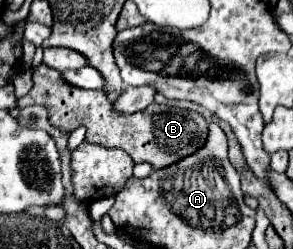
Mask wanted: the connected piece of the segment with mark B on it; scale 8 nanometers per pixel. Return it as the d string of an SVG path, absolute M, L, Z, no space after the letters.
M41 63L39 69L33 71L33 87L26 96L17 100L17 108L23 109L29 105L43 105L49 111L49 123L61 131L73 131L77 127L87 129L87 141L99 143L103 147L119 147L127 151L135 163L147 161L153 169L167 167L205 143L207 137L207 121L197 111L175 109L169 105L149 105L143 111L133 115L117 113L115 103L105 97L105 91L89 91L77 89L67 81L61 81L61 73L49 69Z

